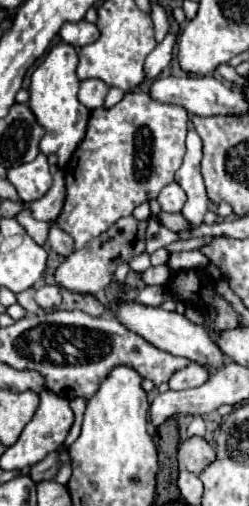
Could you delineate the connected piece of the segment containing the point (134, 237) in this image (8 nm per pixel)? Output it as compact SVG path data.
M133 216L117 220L117 224L113 224L113 228L109 228L107 232L103 232L101 236L97 236L89 244L85 244L85 248L75 250L71 256L65 258L65 262L55 270L57 286L61 286L69 292L77 292L77 294L103 292L111 284L115 268L121 262L129 262L137 254L145 252L145 228L147 228L147 222L139 222Z

